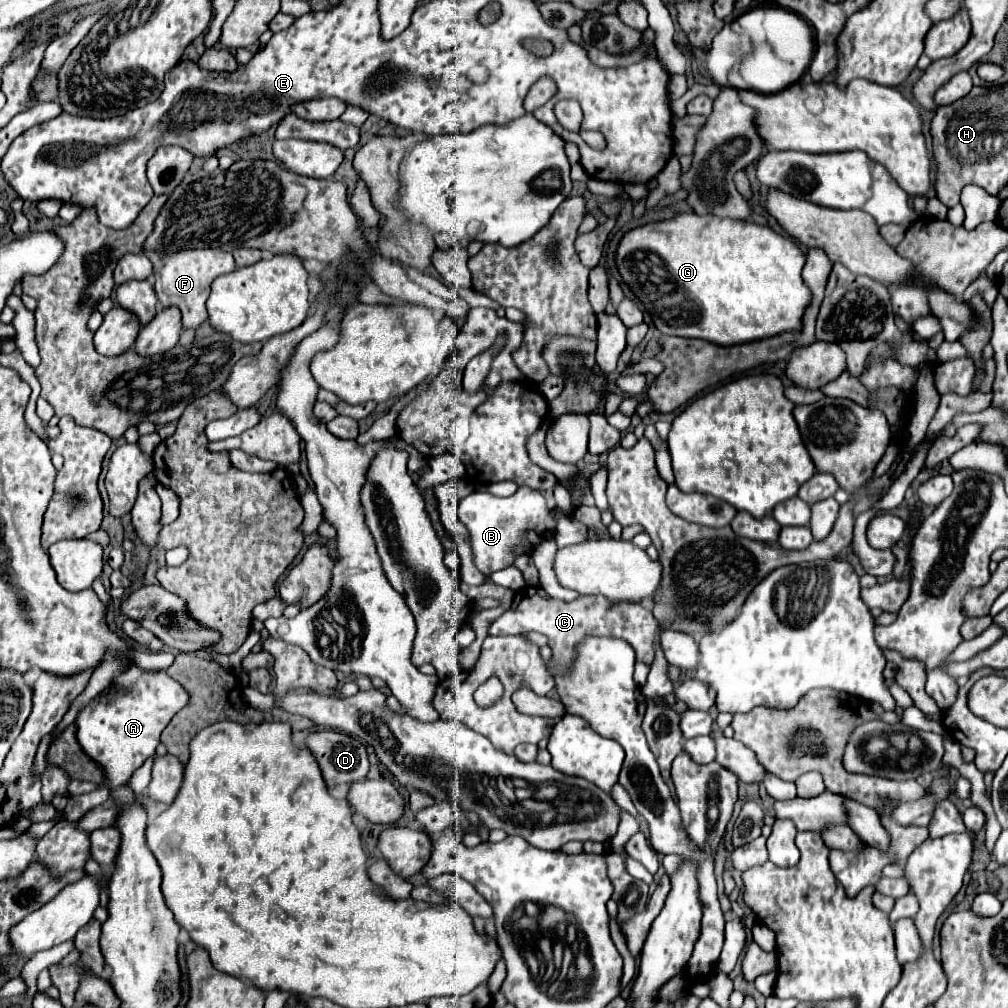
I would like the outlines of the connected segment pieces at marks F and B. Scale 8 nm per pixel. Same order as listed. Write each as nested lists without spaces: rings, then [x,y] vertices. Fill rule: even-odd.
[[[183,250],[179,254],[165,256],[165,266],[159,276],[155,276],[155,292],[159,298],[161,308],[175,306],[181,310],[183,316],[183,328],[197,330],[201,324],[207,322],[209,314],[205,308],[205,300],[209,296],[211,282],[221,276],[235,270],[235,260],[229,252],[221,250]]]
[[[521,486],[509,498],[499,498],[485,490],[471,492],[469,496],[461,498],[461,502],[459,502],[459,520],[469,530],[469,544],[473,550],[475,568],[487,576],[499,568],[513,564],[513,560],[515,560],[513,550],[529,536],[539,532],[539,542],[543,542],[545,538],[555,534],[553,514],[545,504],[543,494],[539,494],[537,490],[531,490],[527,486]]]

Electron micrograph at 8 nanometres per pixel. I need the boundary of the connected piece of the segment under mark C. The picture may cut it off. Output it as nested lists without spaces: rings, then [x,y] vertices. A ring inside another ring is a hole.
[[[527,586],[517,592],[513,598],[513,606],[501,614],[497,620],[491,622],[489,634],[491,636],[507,636],[507,634],[521,634],[521,632],[541,632],[549,638],[549,646],[553,650],[553,658],[559,658],[559,662],[567,662],[571,658],[571,650],[577,642],[581,642],[585,636],[615,636],[627,640],[637,660],[643,660],[651,664],[651,638],[655,638],[657,632],[657,620],[653,618],[651,610],[643,604],[635,602],[617,602],[613,604],[605,596],[579,596],[573,602],[563,602],[547,596],[543,588]]]

